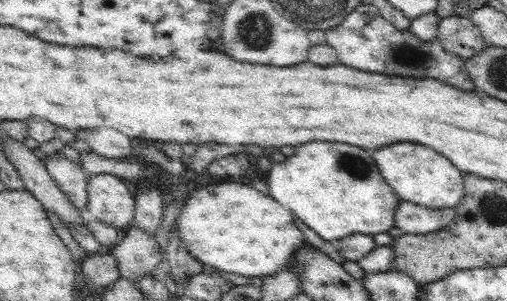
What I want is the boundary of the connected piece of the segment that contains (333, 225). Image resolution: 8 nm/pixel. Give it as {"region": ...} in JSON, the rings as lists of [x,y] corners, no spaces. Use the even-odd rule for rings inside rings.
{"region":[[[306,142],[294,156],[276,164],[266,178],[270,196],[292,210],[326,240],[337,242],[351,234],[374,235],[394,226],[394,206],[400,198],[384,181],[368,152],[340,142]]]}

